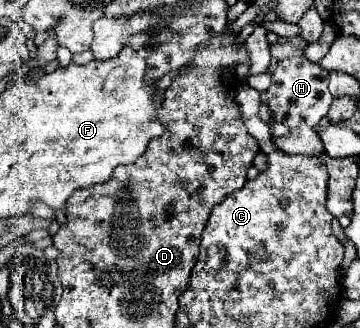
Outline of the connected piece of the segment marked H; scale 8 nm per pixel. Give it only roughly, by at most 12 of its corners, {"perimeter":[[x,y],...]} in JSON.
{"perimeter":[[305,56],[277,64],[273,122],[315,128],[333,96],[329,72]]}

